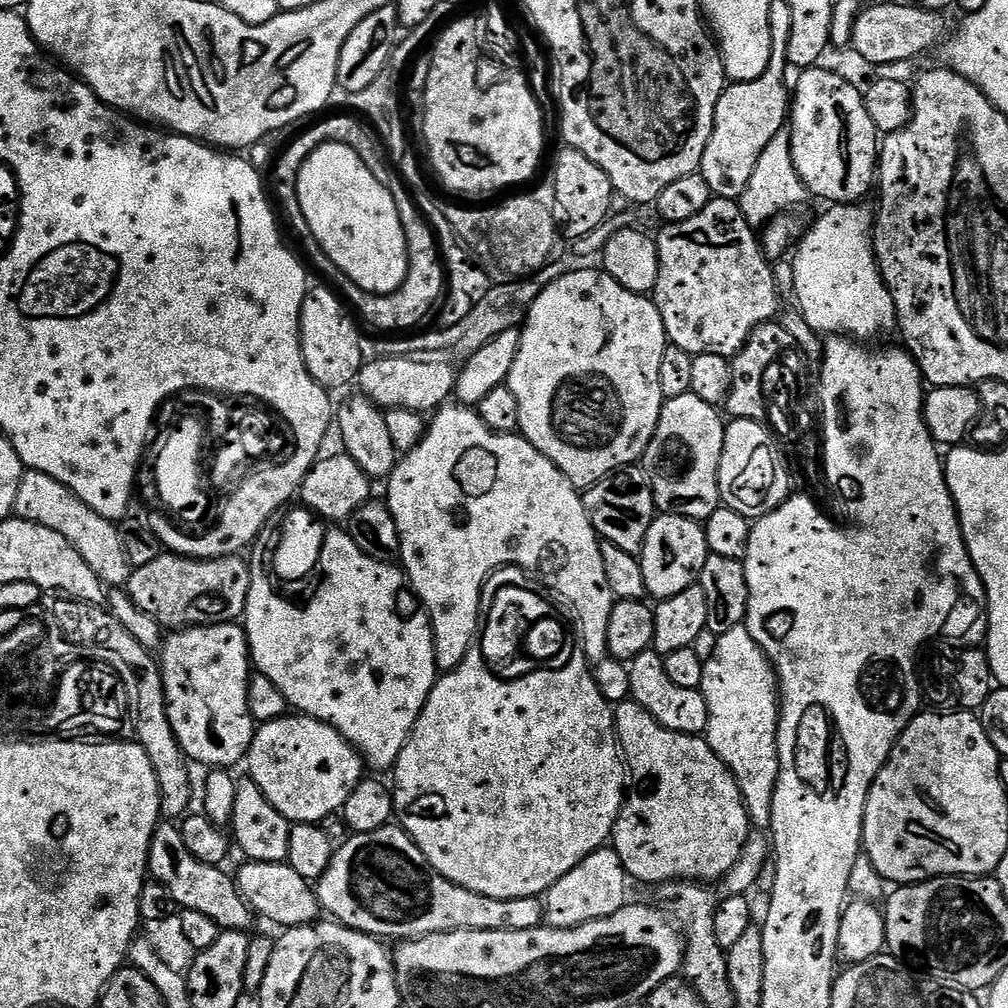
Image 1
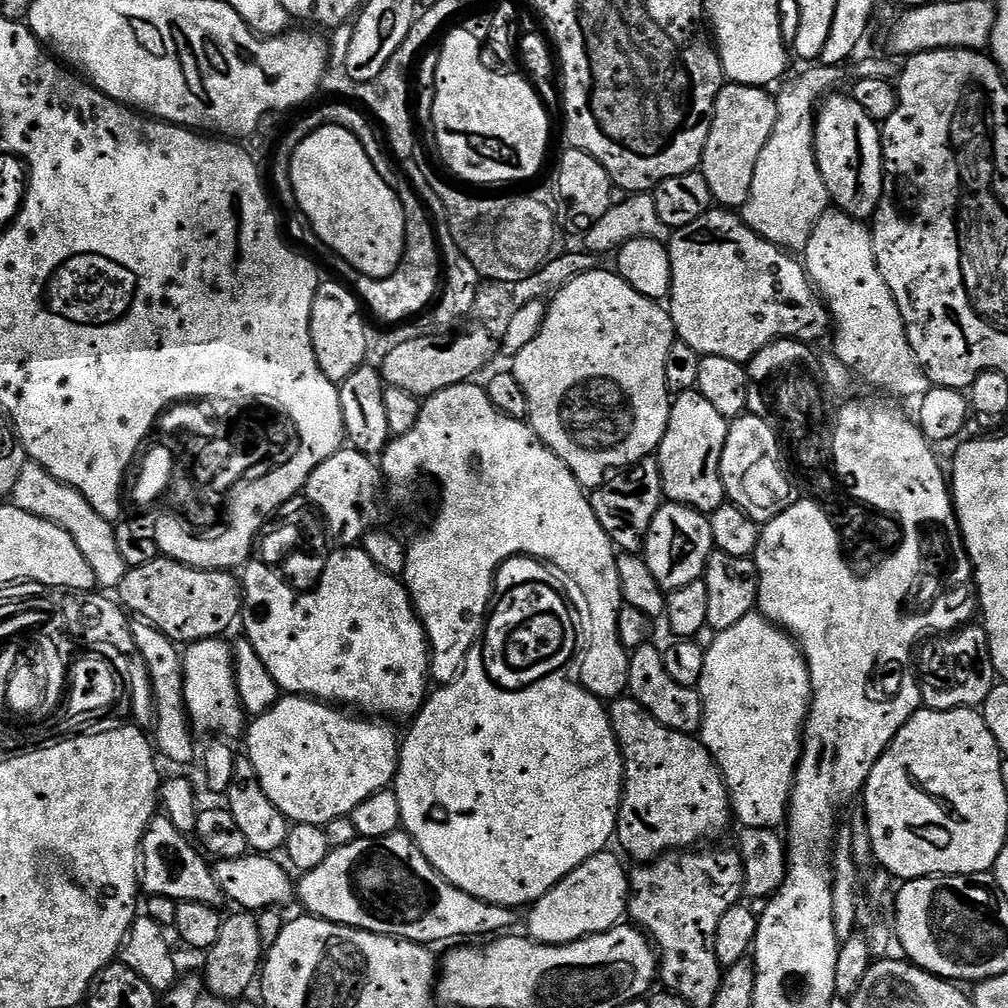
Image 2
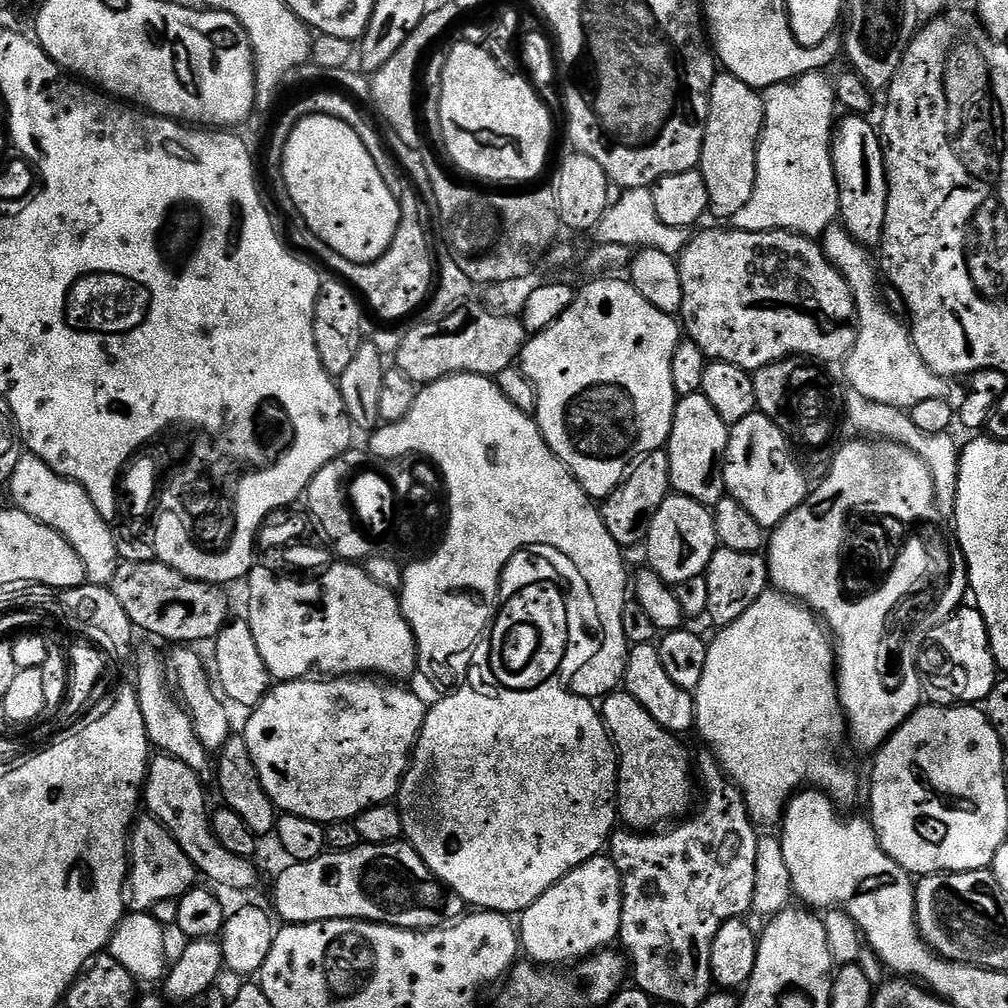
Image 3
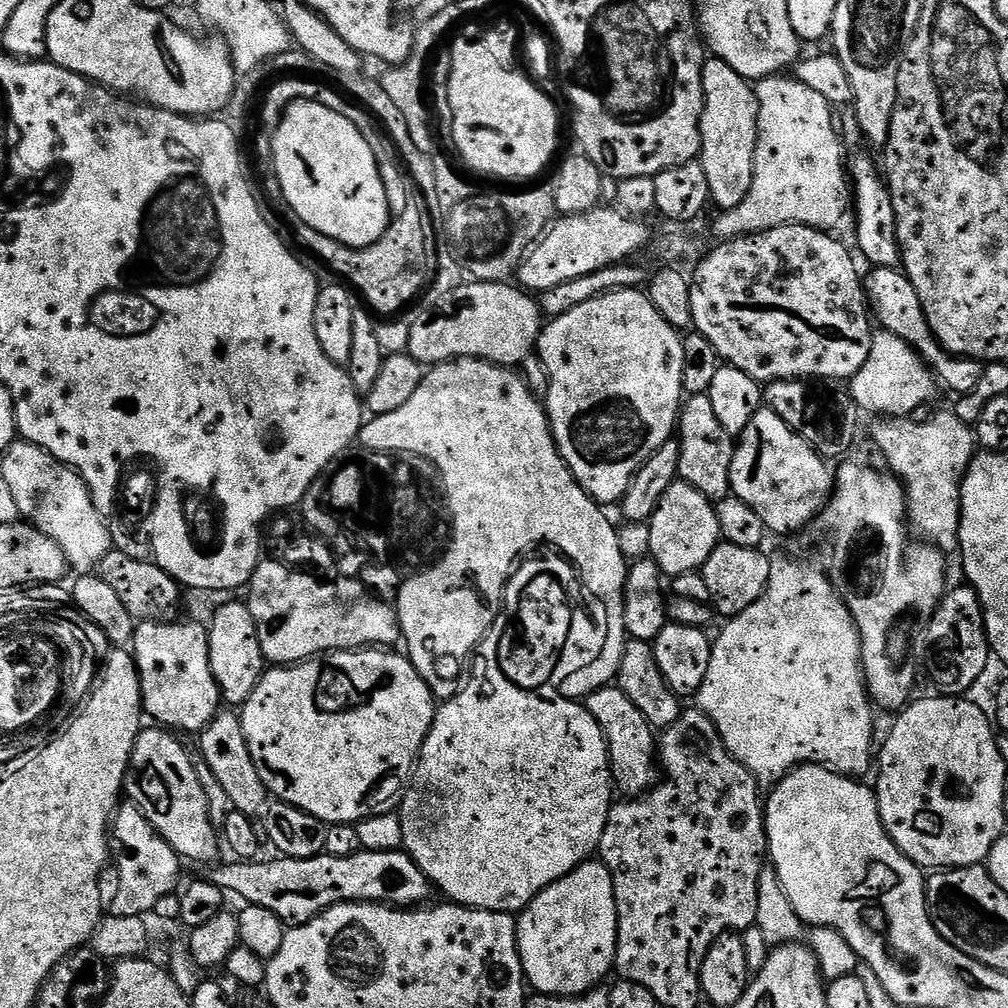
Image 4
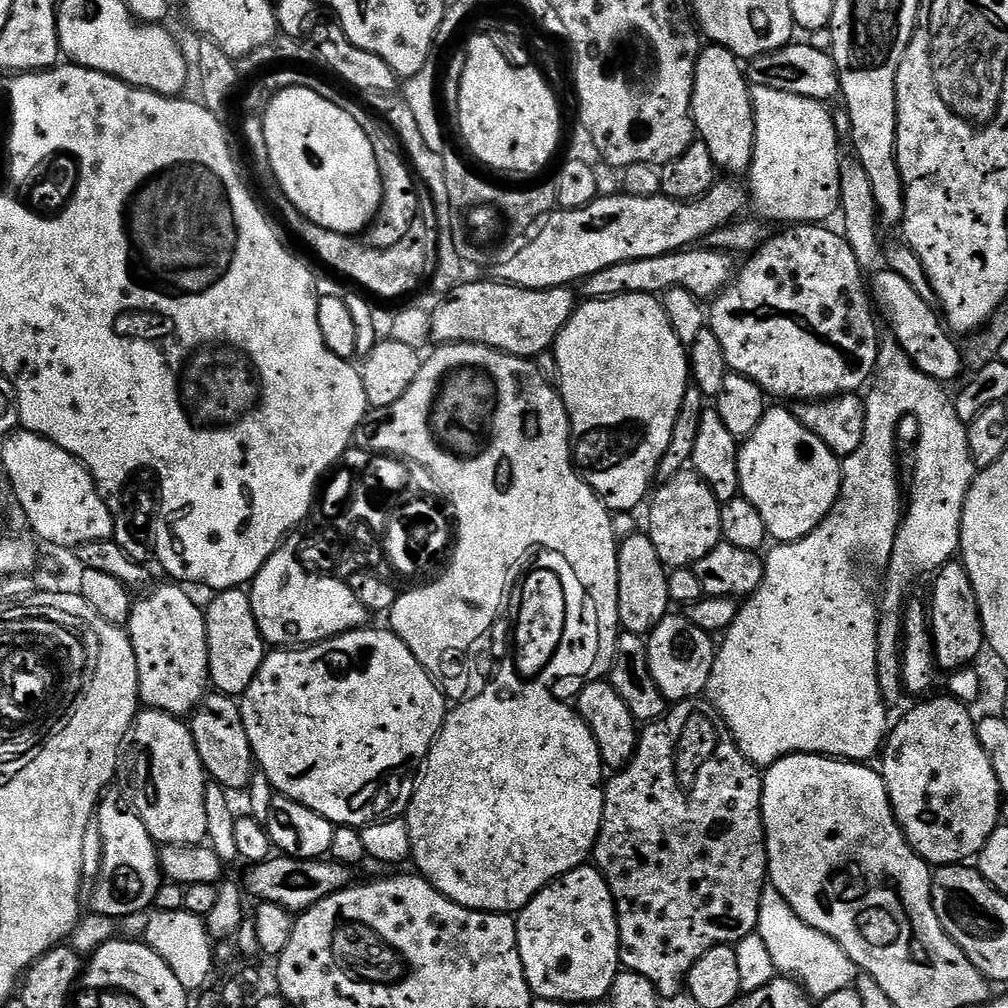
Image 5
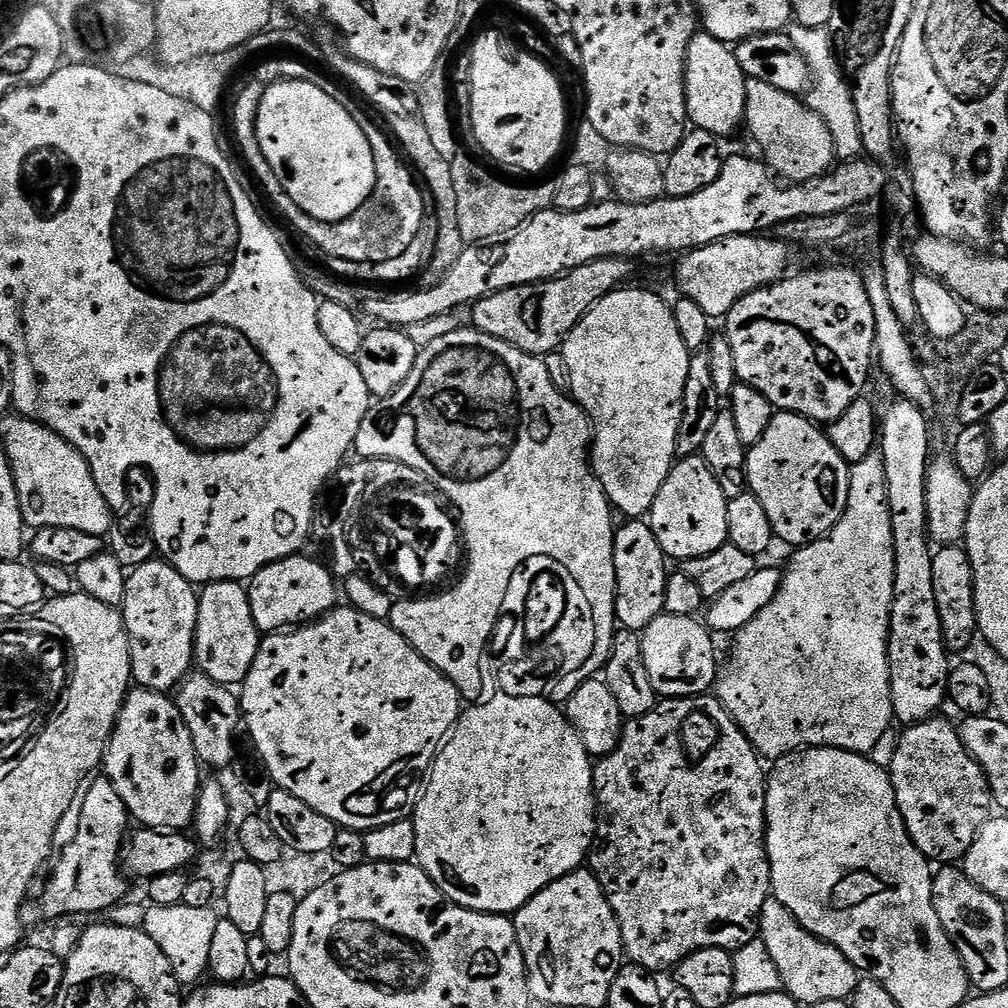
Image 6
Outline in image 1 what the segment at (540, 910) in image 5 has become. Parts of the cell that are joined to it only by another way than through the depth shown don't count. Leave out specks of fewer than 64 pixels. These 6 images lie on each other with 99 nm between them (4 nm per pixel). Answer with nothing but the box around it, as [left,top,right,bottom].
[543,846,630,928]

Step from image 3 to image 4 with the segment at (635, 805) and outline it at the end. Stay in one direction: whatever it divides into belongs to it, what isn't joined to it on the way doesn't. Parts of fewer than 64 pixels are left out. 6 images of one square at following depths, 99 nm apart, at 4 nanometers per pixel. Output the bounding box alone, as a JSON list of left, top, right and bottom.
[586,686,658,798]

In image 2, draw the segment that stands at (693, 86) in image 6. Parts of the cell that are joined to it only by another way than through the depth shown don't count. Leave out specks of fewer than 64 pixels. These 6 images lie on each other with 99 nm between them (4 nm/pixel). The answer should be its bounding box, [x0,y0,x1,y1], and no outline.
[699,82,777,209]

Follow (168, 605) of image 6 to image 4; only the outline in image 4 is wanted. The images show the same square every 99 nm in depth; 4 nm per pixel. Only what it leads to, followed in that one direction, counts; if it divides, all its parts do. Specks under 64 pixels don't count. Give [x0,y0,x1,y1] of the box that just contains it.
[130,619,222,734]

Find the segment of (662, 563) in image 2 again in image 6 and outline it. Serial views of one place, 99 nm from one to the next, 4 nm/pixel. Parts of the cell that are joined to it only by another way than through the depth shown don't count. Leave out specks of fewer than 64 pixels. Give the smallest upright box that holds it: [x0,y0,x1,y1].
[650,454,728,562]

